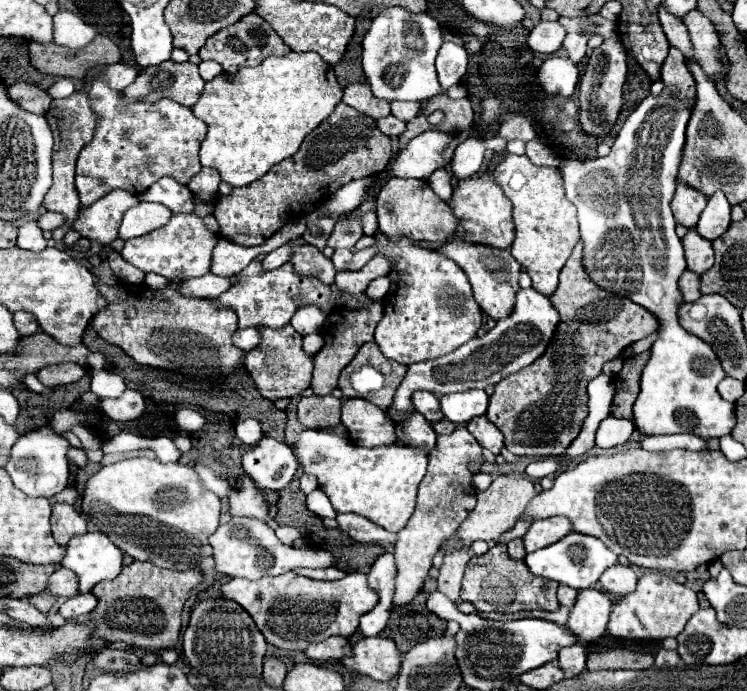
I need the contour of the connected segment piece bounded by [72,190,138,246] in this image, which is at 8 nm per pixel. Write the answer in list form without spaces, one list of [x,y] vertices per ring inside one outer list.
[[[112,190],[92,206],[80,206],[80,214],[72,222],[72,230],[80,232],[82,238],[98,242],[100,246],[110,246],[112,240],[118,238],[118,228],[124,212],[136,204],[138,198],[134,194]]]

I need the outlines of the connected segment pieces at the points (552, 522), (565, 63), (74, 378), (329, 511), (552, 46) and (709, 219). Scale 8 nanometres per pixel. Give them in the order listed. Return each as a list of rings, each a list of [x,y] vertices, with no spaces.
[[[554,516],[554,518],[544,518],[536,520],[530,530],[524,536],[524,546],[526,552],[534,552],[540,548],[546,548],[560,538],[564,538],[568,532],[572,532],[572,522],[566,516]]]
[[[548,58],[538,68],[538,84],[550,96],[572,96],[580,78],[580,70],[568,58]]]
[[[62,362],[62,364],[52,364],[46,366],[38,372],[38,378],[44,386],[62,386],[62,384],[72,384],[78,382],[86,374],[86,368],[74,362]]]
[[[320,488],[312,490],[312,492],[306,496],[306,506],[310,508],[314,514],[318,514],[318,516],[336,518],[336,510],[332,508],[330,500],[326,498],[326,494],[324,494]]]
[[[540,22],[528,36],[528,46],[534,52],[552,54],[562,46],[564,40],[564,28],[560,22]]]
[[[716,192],[708,198],[708,206],[704,208],[700,222],[696,226],[696,232],[706,240],[720,238],[730,226],[730,204],[724,196],[724,192]]]

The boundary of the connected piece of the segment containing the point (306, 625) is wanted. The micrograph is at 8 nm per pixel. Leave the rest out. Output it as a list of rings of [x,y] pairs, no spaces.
[[[294,572],[256,582],[232,578],[222,586],[224,598],[238,602],[256,622],[266,642],[280,650],[306,650],[308,644],[330,636],[350,636],[358,628],[360,616],[376,606],[376,592],[368,586],[364,572],[350,572],[336,582],[318,582]]]

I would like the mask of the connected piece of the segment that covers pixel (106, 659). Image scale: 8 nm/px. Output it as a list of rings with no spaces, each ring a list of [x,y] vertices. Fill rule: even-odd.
[[[104,648],[98,654],[92,656],[94,664],[106,672],[132,672],[140,668],[140,658],[134,652],[122,652],[122,650],[112,650]]]

